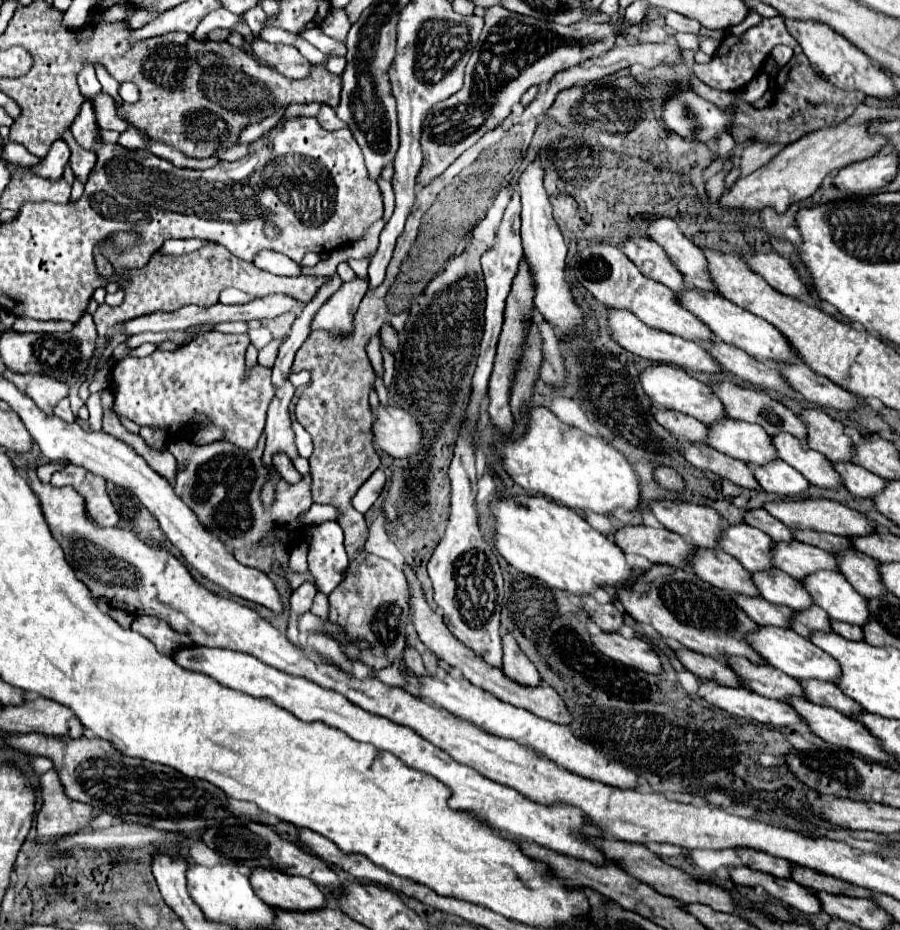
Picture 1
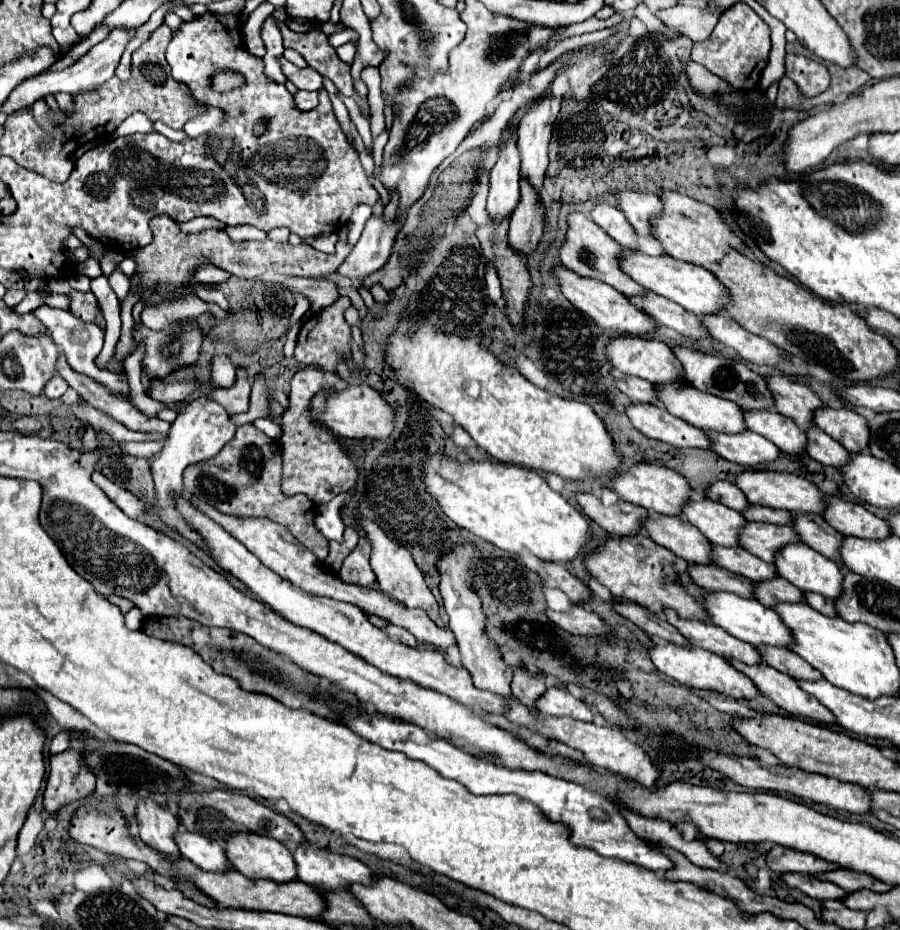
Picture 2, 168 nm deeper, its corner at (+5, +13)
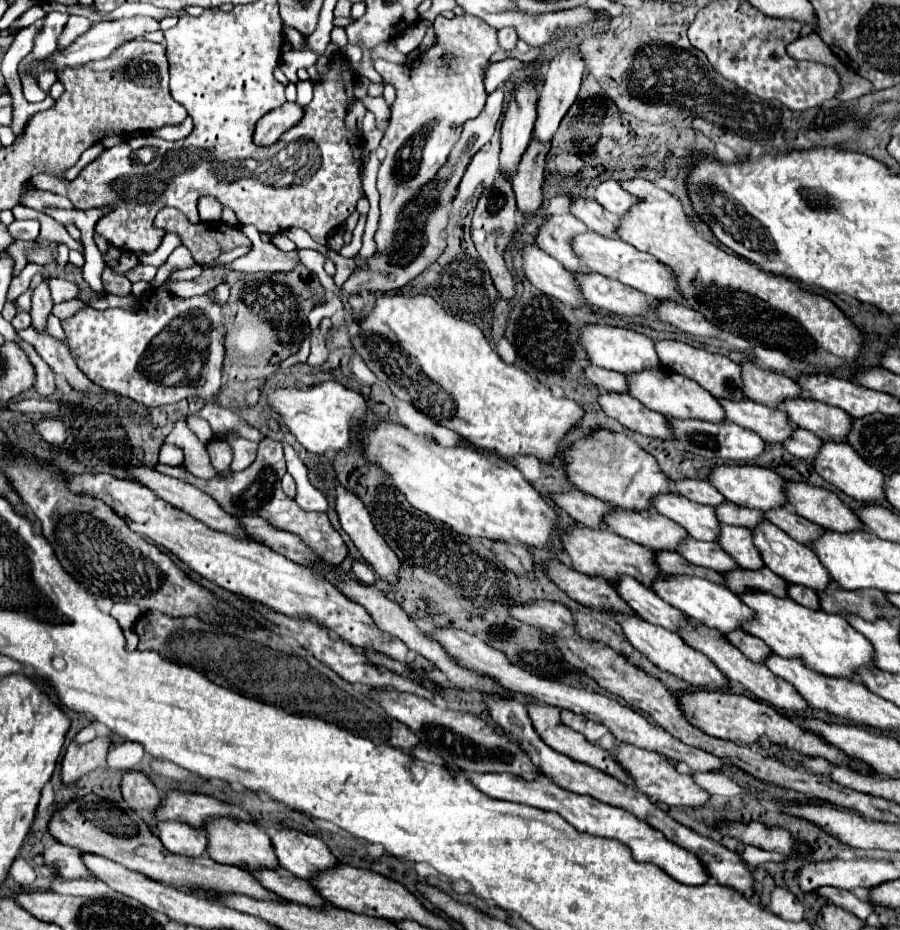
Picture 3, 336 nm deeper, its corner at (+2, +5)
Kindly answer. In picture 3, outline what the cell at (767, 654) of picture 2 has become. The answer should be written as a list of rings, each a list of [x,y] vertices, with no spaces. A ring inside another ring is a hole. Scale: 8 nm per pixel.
[[[732,631],[726,635],[726,639],[754,663],[766,663],[766,659],[772,655],[772,649],[768,645],[746,631]]]

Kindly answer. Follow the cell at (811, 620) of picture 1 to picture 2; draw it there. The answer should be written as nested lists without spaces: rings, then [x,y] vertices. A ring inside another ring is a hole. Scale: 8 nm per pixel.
[[[773,577],[773,579],[767,579],[767,581],[755,583],[753,595],[765,607],[775,607],[781,601],[791,601],[791,603],[803,601],[803,591],[797,589],[795,585],[791,585],[783,577]]]

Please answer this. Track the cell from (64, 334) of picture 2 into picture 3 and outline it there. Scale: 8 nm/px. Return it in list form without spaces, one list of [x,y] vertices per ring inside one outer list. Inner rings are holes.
[[[50,315],[48,317],[48,333],[52,335],[52,337],[56,337],[58,341],[62,341],[62,343],[68,343],[66,341],[66,333],[64,333],[64,329],[62,329],[62,323],[58,321],[58,317],[54,317],[54,315]]]

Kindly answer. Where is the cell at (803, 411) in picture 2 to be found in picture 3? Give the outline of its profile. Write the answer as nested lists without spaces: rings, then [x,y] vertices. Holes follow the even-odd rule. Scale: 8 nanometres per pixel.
[[[754,363],[742,365],[742,379],[744,379],[746,397],[770,409],[780,409],[784,401],[798,399],[802,391],[794,379],[780,373],[764,371]]]

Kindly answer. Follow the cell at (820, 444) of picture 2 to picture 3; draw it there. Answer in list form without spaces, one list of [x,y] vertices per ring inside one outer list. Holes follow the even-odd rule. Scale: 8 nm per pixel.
[[[800,427],[794,431],[794,437],[790,437],[790,441],[784,443],[784,447],[794,457],[800,457],[800,459],[814,459],[822,445],[824,443],[820,441],[820,437],[816,437],[814,433],[810,433],[806,429],[800,429]]]

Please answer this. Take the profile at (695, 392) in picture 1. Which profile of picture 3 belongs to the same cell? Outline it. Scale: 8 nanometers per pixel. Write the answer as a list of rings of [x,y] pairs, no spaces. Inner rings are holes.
[[[586,325],[582,329],[582,345],[586,347],[588,357],[594,365],[624,373],[624,375],[662,367],[662,363],[658,363],[658,353],[654,349],[654,341],[648,339],[646,335],[634,333],[630,329],[610,327],[610,325]]]

